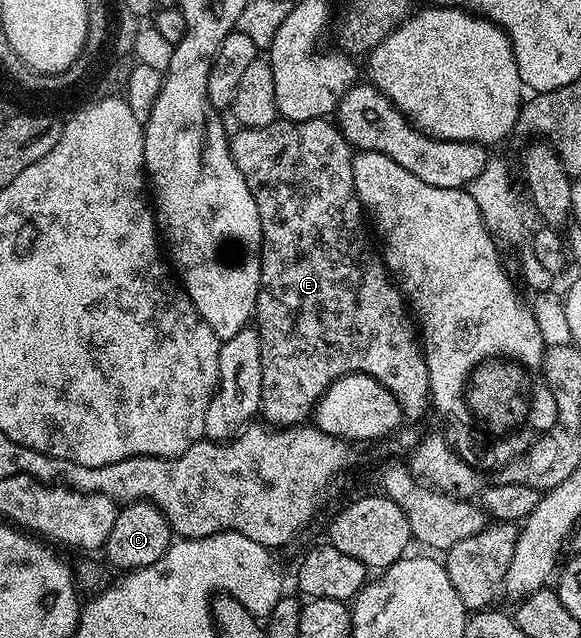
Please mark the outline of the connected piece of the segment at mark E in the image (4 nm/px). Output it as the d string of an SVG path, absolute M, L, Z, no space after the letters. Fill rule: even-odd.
M313 118L312 120L304 120L303 122L288 122L285 120L276 120L272 124L268 124L264 128L252 128L247 130L245 128L235 129L230 138L230 155L236 164L236 168L240 168L240 176L244 176L244 180L248 184L248 188L252 192L252 196L256 200L256 212L260 212L260 228L262 229L262 271L260 272L260 284L258 285L258 299L254 305L253 321L256 323L258 332L258 339L260 340L260 364L262 365L262 408L260 411L261 417L265 419L269 425L275 428L284 426L301 426L313 415L315 406L324 396L326 389L330 387L338 378L343 378L346 374L367 374L375 378L384 388L388 388L388 392L392 392L394 399L400 404L402 409L403 419L410 420L410 418L422 418L432 410L432 403L430 401L430 373L428 372L428 364L426 358L422 354L422 344L420 341L419 331L416 329L415 319L412 317L411 311L408 309L408 303L402 297L402 291L398 289L393 278L390 277L386 263L382 261L377 253L374 254L366 247L366 238L362 235L362 218L364 222L364 207L362 202L356 196L354 191L354 181L352 180L352 147L346 141L346 137L338 131L337 125L333 121L326 118Z

